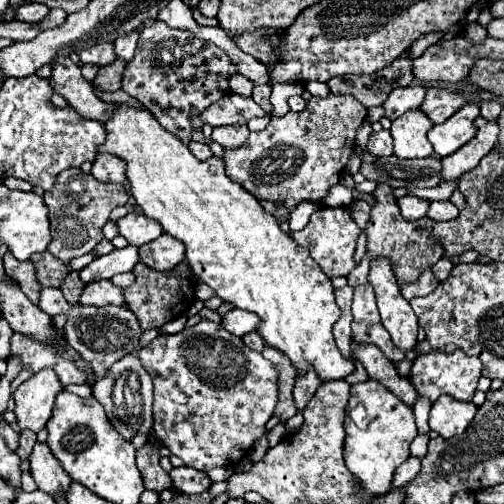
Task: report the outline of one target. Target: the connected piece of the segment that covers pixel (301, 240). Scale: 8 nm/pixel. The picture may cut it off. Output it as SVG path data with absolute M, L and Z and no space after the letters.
M319 208L309 224L299 230L299 232L291 232L293 240L307 248L311 258L321 266L321 270L331 278L331 276L347 276L353 268L355 268L355 262L353 262L353 252L355 252L355 244L357 244L357 238L359 238L361 230L359 226L355 224L355 220L351 218L349 210L347 208Z

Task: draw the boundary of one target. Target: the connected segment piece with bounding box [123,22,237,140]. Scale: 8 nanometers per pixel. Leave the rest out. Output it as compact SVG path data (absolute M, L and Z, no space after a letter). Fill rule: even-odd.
M151 22L147 24L137 42L135 58L125 66L123 74L123 90L137 98L155 118L157 122L171 134L181 140L191 138L193 128L201 128L203 122L199 114L211 106L215 100L229 94L227 80L235 74L235 66L231 64L229 56L211 42L193 38L193 34L177 28L169 28L165 22ZM165 40L177 40L183 46L183 60L179 66L163 64L161 62L161 48Z

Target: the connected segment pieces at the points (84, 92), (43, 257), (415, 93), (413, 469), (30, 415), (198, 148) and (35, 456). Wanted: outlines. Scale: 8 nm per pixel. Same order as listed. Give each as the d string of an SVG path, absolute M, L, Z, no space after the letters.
M59 56L53 60L53 74L51 74L51 86L53 90L67 100L67 104L85 120L97 120L105 124L113 112L115 106L99 100L87 80L83 80L81 70L77 64L71 62L67 56Z
M47 250L41 254L33 254L31 262L35 266L35 276L37 282L45 288L45 286L53 286L59 288L65 280L65 276L69 274L65 262L59 262L53 254L49 254Z
M413 84L407 88L395 88L383 102L385 116L389 120L395 120L403 116L407 110L415 110L421 104L423 96L425 96L425 86L421 84Z
M409 456L401 466L397 466L395 476L393 476L393 488L401 488L405 486L411 478L415 478L415 474L421 468L421 458L417 456Z
M49 368L33 374L29 380L25 380L15 392L15 416L17 416L17 424L21 430L33 430L39 432L41 428L45 428L49 416L51 416L51 408L53 408L53 400L57 396L57 392L61 392L63 386L57 380L57 374Z
M189 142L189 150L193 152L193 156L195 156L197 160L209 160L209 158L213 156L207 144L199 144L199 142Z
M37 442L29 460L31 460L31 468L29 468L31 476L41 492L51 494L53 498L57 494L67 494L71 486L71 478L65 474L65 470L61 470L59 462L55 460L47 444Z

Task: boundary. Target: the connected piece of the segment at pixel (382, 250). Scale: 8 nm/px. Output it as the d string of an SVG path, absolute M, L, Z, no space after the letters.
M379 184L377 186L375 200L377 200L377 204L373 206L371 218L369 218L367 228L365 228L367 254L369 254L371 260L389 258L391 266L393 266L393 274L395 274L399 286L411 284L443 256L441 244L431 238L431 228L435 226L435 222L427 216L421 218L421 220L415 220L415 222L405 222L399 214L397 200L393 198L389 184Z

